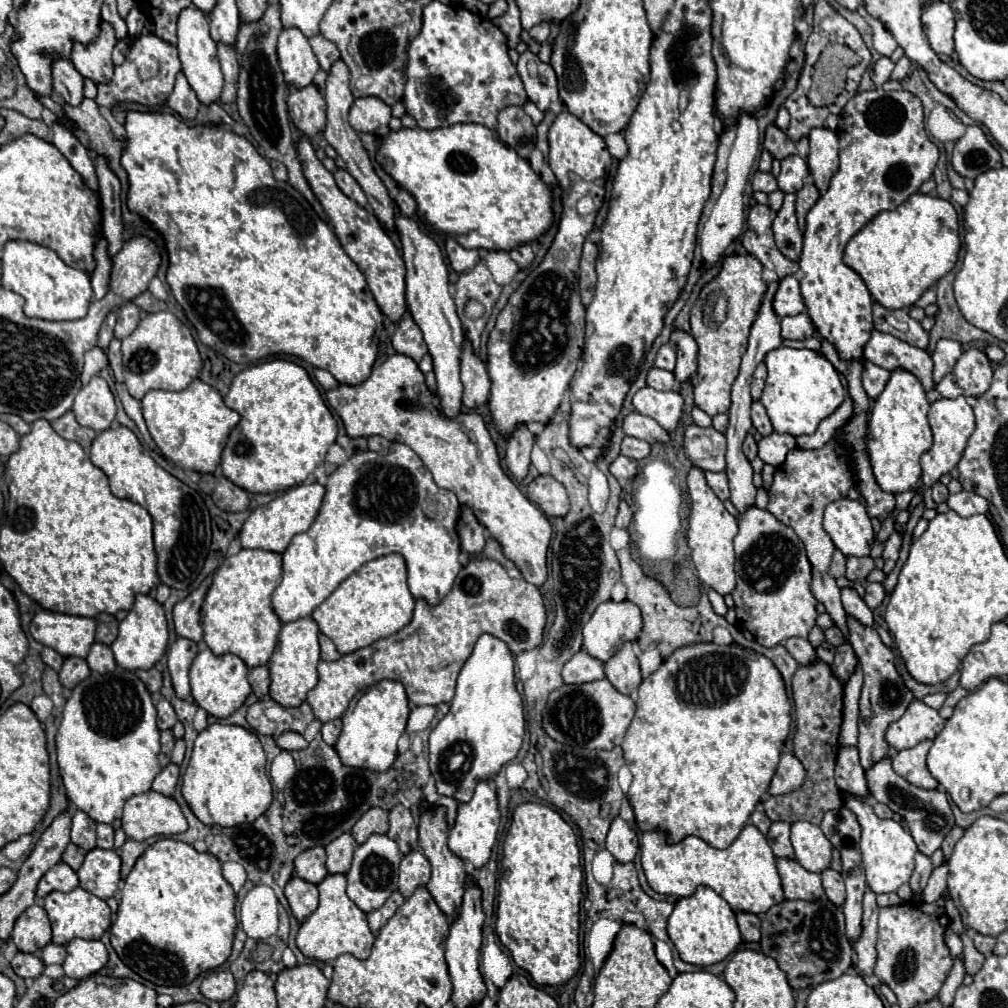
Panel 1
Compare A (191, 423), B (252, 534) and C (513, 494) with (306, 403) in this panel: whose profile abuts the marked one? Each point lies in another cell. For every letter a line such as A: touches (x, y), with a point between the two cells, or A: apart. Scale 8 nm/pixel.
A: touches (231, 431)
B: touches (292, 486)
C: touches (328, 406)

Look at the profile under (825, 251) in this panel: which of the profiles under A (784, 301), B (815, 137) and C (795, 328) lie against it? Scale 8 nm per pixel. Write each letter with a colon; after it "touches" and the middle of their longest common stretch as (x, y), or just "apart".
A: touches (802, 296)
B: touches (839, 162)
C: touches (811, 321)

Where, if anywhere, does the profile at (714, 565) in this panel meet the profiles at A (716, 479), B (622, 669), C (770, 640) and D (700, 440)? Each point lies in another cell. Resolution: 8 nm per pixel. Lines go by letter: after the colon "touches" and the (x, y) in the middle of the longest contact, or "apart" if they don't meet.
A: touches (712, 488)
B: apart
C: touches (734, 556)
D: touches (699, 467)

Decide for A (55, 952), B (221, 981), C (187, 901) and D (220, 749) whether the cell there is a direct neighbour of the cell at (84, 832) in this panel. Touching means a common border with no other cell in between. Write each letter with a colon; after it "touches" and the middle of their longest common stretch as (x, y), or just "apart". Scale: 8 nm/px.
A: apart
B: apart
C: apart
D: apart

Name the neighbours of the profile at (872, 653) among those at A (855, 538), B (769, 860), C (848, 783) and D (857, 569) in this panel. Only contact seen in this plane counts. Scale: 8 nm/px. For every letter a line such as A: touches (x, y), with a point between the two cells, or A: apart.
A: apart
B: apart
C: touches (859, 759)
D: apart

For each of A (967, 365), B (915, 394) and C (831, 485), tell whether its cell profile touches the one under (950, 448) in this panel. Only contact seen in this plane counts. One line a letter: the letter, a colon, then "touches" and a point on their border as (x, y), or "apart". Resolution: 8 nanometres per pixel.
A: touches (955, 397)
B: touches (931, 445)
C: apart

